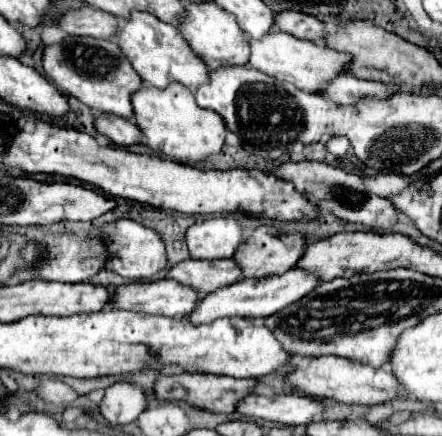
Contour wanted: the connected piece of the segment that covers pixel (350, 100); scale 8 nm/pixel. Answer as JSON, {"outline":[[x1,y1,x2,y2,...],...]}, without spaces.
{"outline":[[339,75,327,89,327,97,339,105,353,105,363,97,389,97,397,93,399,87,383,85,377,81,363,81,353,75]]}

